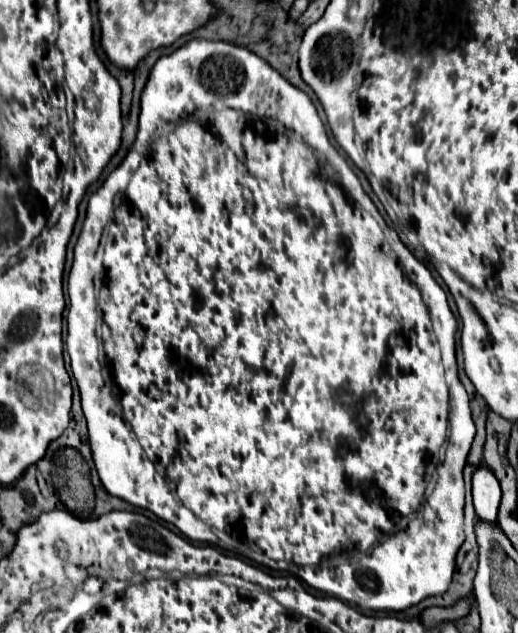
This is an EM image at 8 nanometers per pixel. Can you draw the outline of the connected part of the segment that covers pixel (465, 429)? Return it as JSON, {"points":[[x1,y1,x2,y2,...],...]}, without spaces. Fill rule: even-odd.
{"points":[[193,39,185,43,183,47,179,47,175,53,161,57,153,65,149,81,141,93,137,139,131,145,123,163,115,171,111,171,111,175,97,189,97,193,93,193,89,198,83,231,75,245,75,261,69,273,67,293,69,293,69,313,67,313,67,341,65,343,71,357,71,371,79,385,81,409,85,413,87,427,89,427,89,445,91,445,97,475,103,487,113,497,119,497,135,507,155,513,159,519,175,525,183,536,192,542,231,549,229,543,217,537,217,533,225,533,233,539,233,543,245,555,251,555,253,561,267,565,271,569,289,571,301,581,305,581,309,587,323,591,327,595,333,595,341,601,355,603,361,609,401,611,405,607,417,605,425,597,441,595,447,591,453,577,453,569,455,569,455,555,465,541,463,467,467,463,467,455,475,437,469,397,463,383,459,381,459,371,457,371,457,361,455,361,457,321,449,309,445,291,433,279,431,271,413,257,413,253,401,243,399,235,383,221,383,217,379,215,374,202,367,197,353,169,329,143,327,131,311,99,303,91,293,87,287,79,283,79,265,59,261,59,259,55,255,55,253,51,245,47,237,47,227,41],[215,103,229,107,233,111,241,109,241,111,235,111,239,121,219,123,219,119,215,117,223,113,225,109,207,109],[113,201,123,201,117,207,115,219,113,219],[101,346,105,347,107,367,109,367,111,379,115,381,119,389,117,393,119,399,114,394,114,390,117,391,117,389,114,389,112,381,103,381,102,372,107,367,103,366,99,355],[432,475,437,475,437,483,427,501,425,495,427,487,430,486,429,483,432,483],[181,505,185,505,189,513,195,515,195,519,205,521,211,527,207,529,211,533,187,529,193,525,187,525,185,513,181,515]]}

